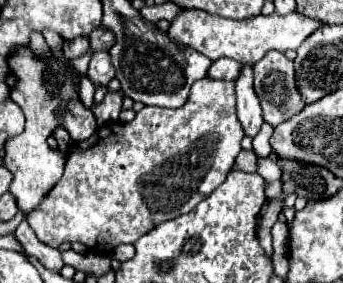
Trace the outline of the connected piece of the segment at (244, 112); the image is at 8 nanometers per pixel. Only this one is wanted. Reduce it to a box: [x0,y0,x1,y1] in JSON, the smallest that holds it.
[236,66,262,138]

